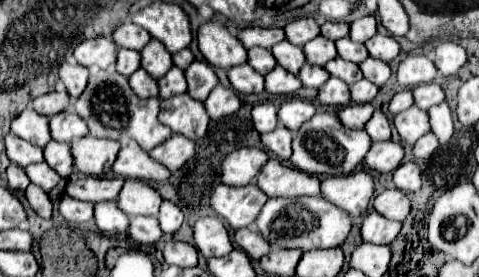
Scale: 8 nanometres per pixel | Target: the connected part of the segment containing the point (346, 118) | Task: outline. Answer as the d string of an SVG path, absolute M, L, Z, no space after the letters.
M350 104L350 106L344 106L338 112L338 120L346 128L360 130L360 128L364 128L364 124L370 120L372 114L374 114L374 106L372 104Z

